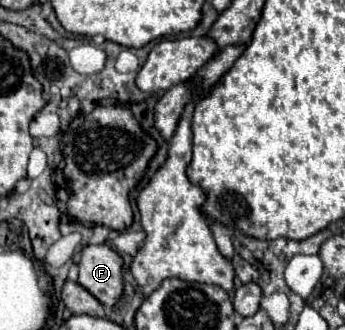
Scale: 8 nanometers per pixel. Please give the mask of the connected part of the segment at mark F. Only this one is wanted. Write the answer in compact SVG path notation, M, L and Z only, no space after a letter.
M106 244L84 246L78 262L78 284L84 286L104 306L114 306L122 296L122 258Z

